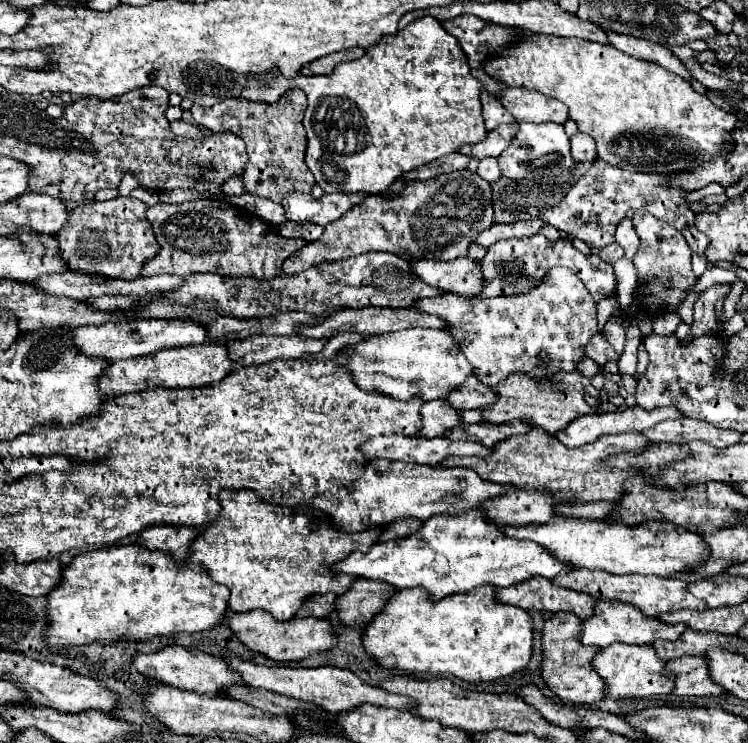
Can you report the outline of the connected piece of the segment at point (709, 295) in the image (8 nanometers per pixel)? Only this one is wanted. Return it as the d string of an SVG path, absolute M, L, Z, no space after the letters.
M718 284L718 286L712 286L712 288L702 292L700 300L694 304L694 322L690 324L690 334L684 340L680 340L680 344L688 344L696 336L704 336L704 334L710 334L710 332L718 330L714 304L716 304L718 298L726 296L728 292L730 292L728 284Z

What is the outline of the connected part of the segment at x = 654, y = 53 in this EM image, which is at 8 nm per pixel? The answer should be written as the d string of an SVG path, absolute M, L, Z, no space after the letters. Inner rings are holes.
M604 30L604 32L608 34L610 46L618 48L620 52L626 52L626 54L640 58L640 60L656 62L656 64L664 66L666 70L670 70L682 78L690 78L690 72L686 70L686 66L662 44L654 44L654 42L644 40L644 38L632 38L628 34L616 34L614 30Z

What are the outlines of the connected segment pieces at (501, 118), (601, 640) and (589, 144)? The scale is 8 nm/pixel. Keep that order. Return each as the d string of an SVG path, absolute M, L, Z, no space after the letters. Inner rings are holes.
M482 90L480 100L482 100L484 128L486 128L488 132L490 132L490 130L494 130L494 128L496 128L496 126L500 126L500 124L510 124L510 122L514 122L512 114L508 114L508 112L504 110L504 106L500 104L500 100L498 100L498 98L494 98L490 92Z
M600 600L594 606L594 614L592 618L582 622L582 630L580 630L580 642L584 646L598 646L598 648L606 648L614 642L626 642L626 644L652 644L654 640L662 638L662 640L676 640L682 632L686 630L684 624L664 624L656 618L646 618L640 614L640 610L636 610L630 604L624 602L608 602L608 600Z
M574 134L570 138L570 150L572 150L572 158L576 162L594 162L596 160L596 144L588 134Z

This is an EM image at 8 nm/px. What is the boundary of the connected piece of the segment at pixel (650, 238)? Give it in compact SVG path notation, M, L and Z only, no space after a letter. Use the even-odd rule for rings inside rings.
M638 210L632 218L634 228L640 236L640 248L634 254L634 266L638 272L636 296L642 298L642 310L646 314L666 314L678 310L680 302L688 296L688 292L696 284L696 276L690 266L692 250L686 244L686 238L666 222L660 222L652 214Z

